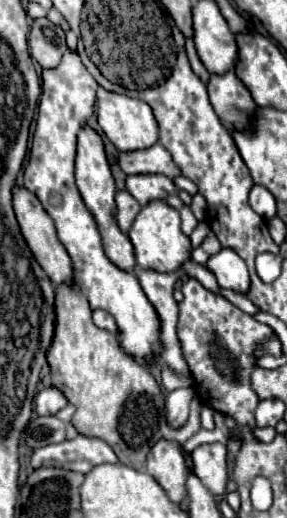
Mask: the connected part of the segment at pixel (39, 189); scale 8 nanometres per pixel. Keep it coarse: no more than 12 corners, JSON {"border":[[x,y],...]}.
{"border":[[79,54],[43,70],[25,188],[53,218],[91,308],[157,358],[159,318],[103,252],[73,178],[95,110]]}

